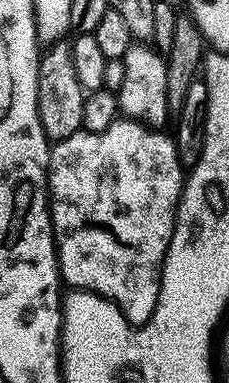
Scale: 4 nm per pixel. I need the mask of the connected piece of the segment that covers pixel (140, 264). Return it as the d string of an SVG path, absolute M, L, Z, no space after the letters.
M124 116L118 117L116 122L111 124L111 128L107 128L103 132L99 132L98 134L91 134L88 132L78 132L72 134L71 136L67 136L63 139L63 141L56 143L49 151L49 213L53 216L53 237L57 243L57 265L61 272L61 277L63 279L64 285L69 288L76 288L78 290L90 290L91 293L97 294L101 298L105 299L106 303L115 305L121 309L120 317L124 319L124 321L128 322L130 327L136 328L142 326L144 322L149 322L151 320L151 316L155 312L155 308L157 307L157 301L159 300L159 292L161 291L161 269L165 266L165 257L167 256L167 252L169 251L169 245L171 244L171 236L173 235L173 225L177 222L177 206L181 202L181 191L185 185L185 180L187 177L186 171L183 169L181 165L181 158L177 155L177 144L176 141L172 137L169 138L157 128L150 128L145 125L144 122L139 122L131 118L126 118Z

